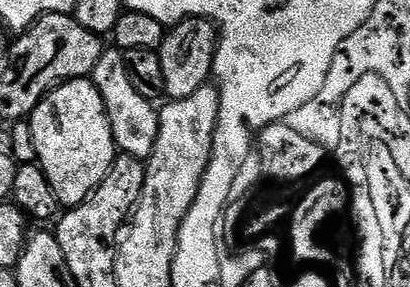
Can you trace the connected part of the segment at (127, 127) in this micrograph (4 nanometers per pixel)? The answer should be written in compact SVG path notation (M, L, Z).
M114 46L104 50L101 58L97 58L97 66L93 66L89 79L97 86L101 102L105 102L105 114L113 130L116 149L124 156L146 161L153 154L153 146L157 146L159 108L152 101L141 98L141 94L137 94L137 89L131 85L123 53Z

